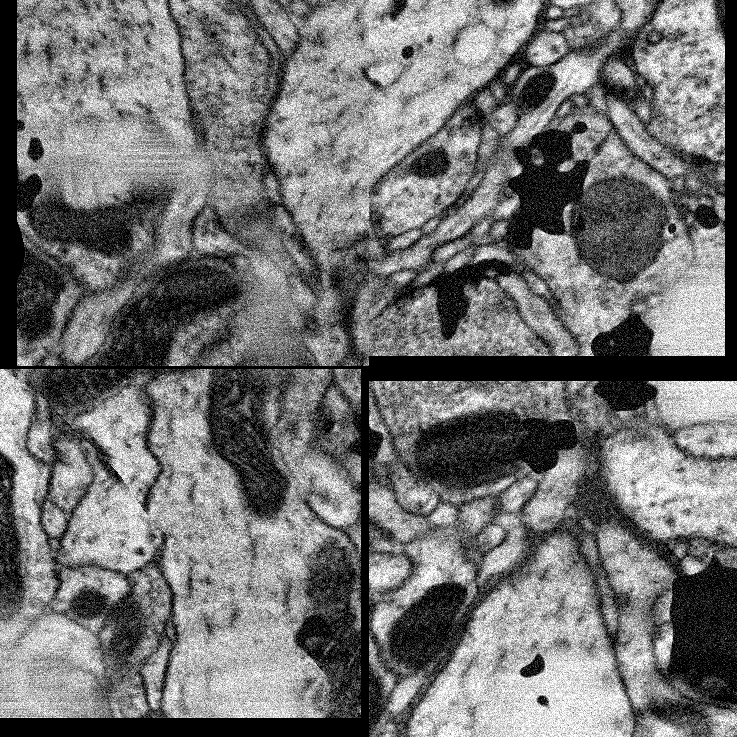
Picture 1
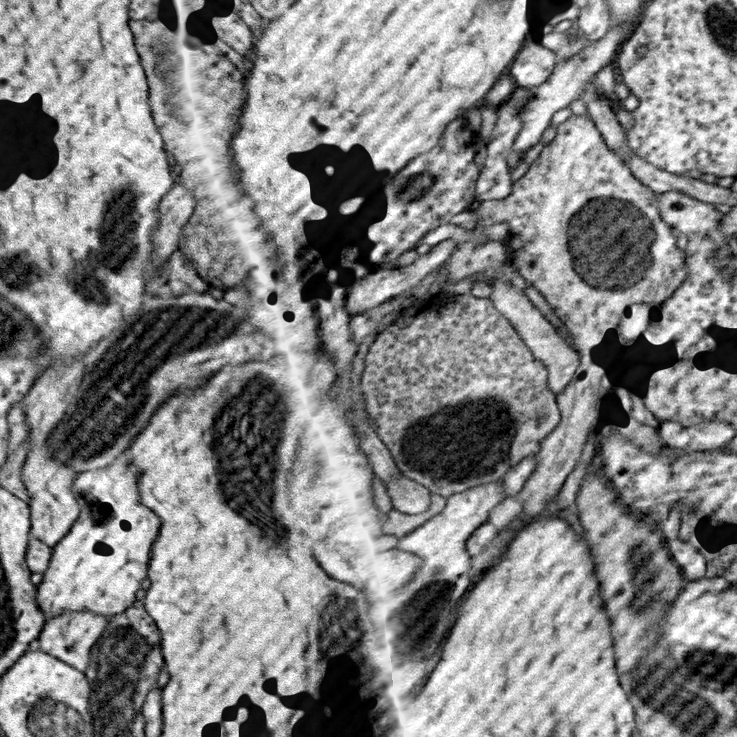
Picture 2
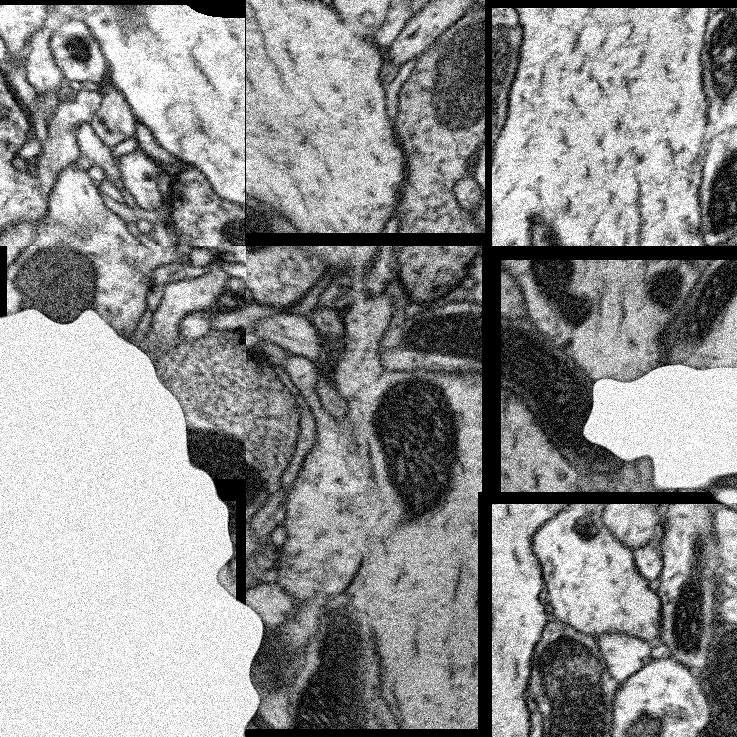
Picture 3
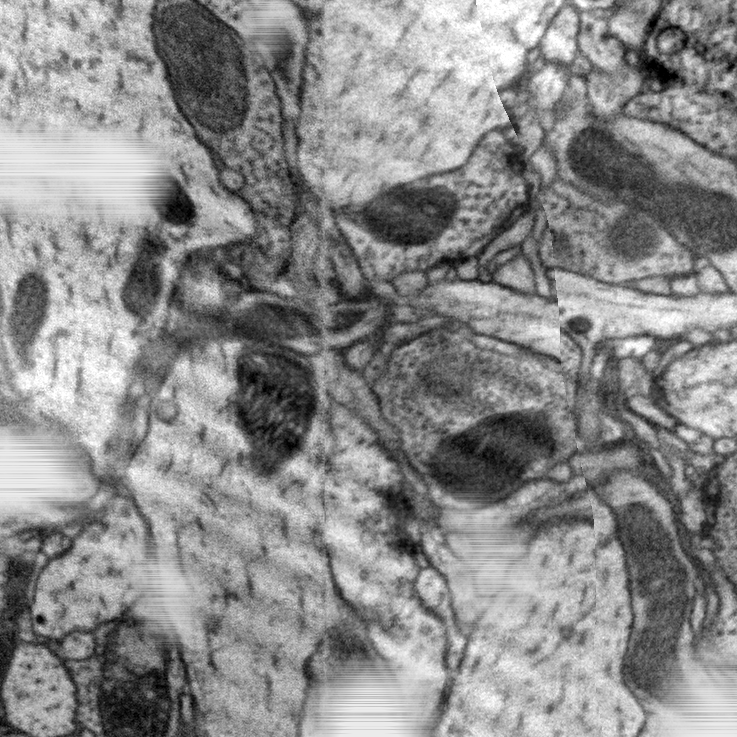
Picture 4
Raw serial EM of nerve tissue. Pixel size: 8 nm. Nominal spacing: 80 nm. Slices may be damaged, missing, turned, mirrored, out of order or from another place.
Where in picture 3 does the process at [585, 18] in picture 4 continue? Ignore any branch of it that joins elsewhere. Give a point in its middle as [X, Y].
[59, 149]

